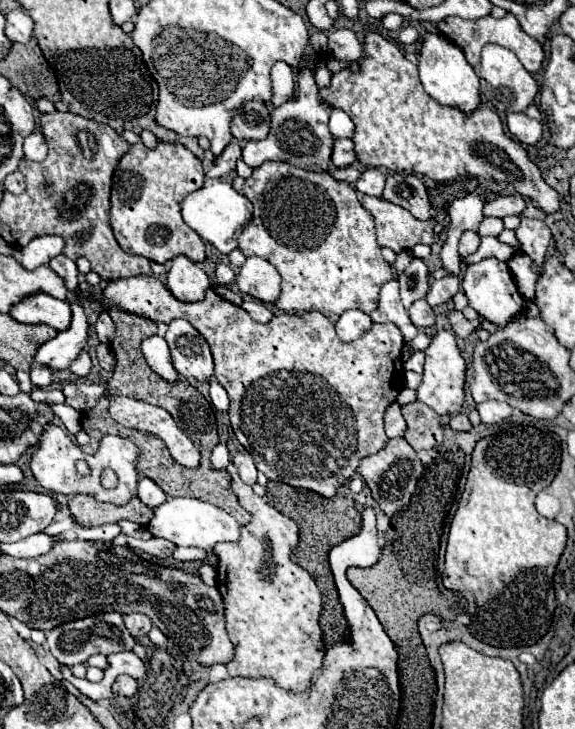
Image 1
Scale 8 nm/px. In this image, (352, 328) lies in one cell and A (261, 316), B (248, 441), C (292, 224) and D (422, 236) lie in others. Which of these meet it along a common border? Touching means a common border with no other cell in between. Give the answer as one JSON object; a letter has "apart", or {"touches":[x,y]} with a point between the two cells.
{"A":"apart","B":{"touches":[353,340]},"C":{"touches":[349,310]},"D":"apart"}

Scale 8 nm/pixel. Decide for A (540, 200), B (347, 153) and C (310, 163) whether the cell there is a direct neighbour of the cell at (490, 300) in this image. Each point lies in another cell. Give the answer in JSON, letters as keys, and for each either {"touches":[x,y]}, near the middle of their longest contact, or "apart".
{"A":"apart","B":"apart","C":"apart"}

